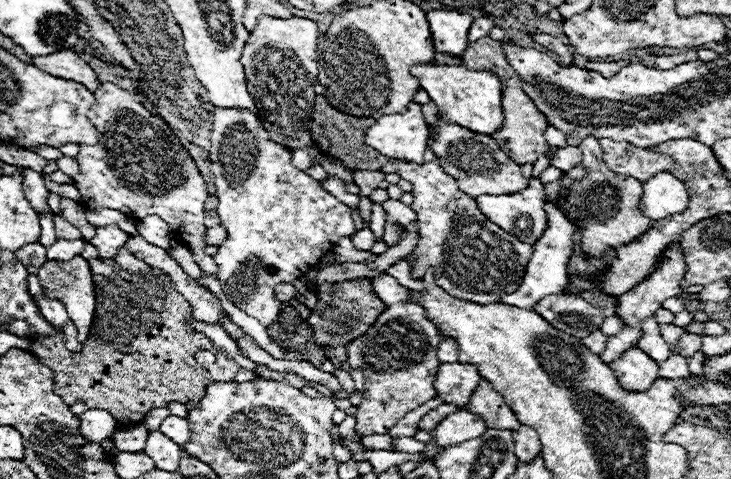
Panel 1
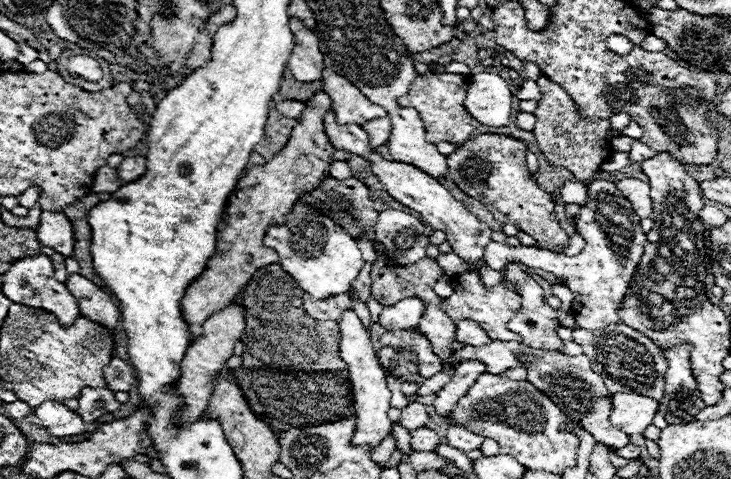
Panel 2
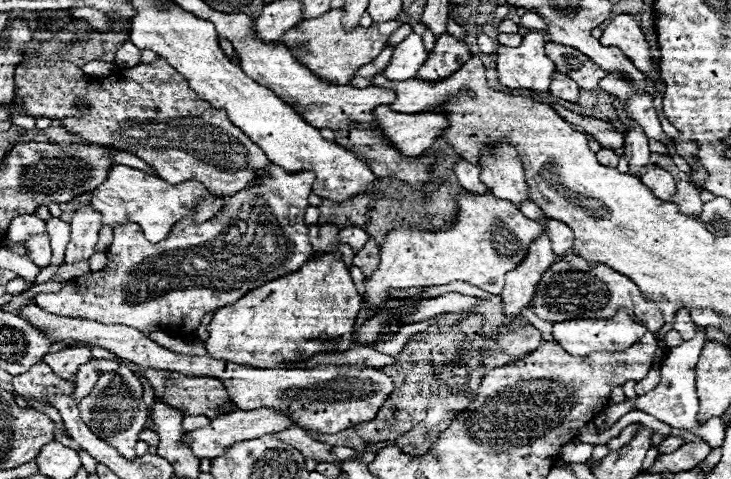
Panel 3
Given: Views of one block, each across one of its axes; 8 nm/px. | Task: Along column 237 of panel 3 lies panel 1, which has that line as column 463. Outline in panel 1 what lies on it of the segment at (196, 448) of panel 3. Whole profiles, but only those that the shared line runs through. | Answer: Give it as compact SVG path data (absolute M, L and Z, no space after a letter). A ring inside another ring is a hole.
M458 410L450 416L446 416L434 430L432 430L432 440L436 448L450 448L456 444L462 444L466 440L478 438L486 432L486 424L470 414L468 410Z

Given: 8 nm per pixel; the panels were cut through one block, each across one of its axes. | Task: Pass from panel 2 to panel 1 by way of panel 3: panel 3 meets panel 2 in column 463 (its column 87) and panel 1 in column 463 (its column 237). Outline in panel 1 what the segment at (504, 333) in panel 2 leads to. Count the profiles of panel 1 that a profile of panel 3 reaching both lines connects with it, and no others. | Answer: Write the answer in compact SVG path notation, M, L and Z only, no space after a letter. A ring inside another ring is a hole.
M390 160L388 164L382 166L382 172L384 174L394 172L394 174L406 178L414 186L412 188L414 202L410 204L410 208L418 214L418 244L416 244L412 256L408 256L408 262L412 264L414 280L422 280L424 268L426 270L430 268L430 270L434 270L434 278L440 288L444 288L448 294L452 294L460 300L472 300L474 304L490 304L496 300L500 302L500 298L504 294L510 294L518 288L518 284L522 282L522 276L526 272L526 264L532 256L532 246L526 242L520 242L516 236L504 232L494 222L486 220L486 216L482 216L476 202L458 190L458 182L440 168L438 160L423 164Z

